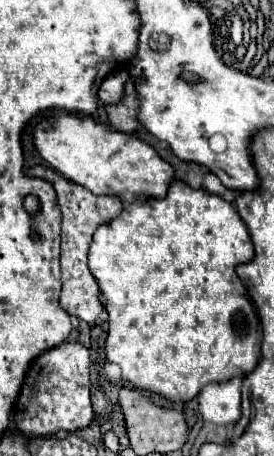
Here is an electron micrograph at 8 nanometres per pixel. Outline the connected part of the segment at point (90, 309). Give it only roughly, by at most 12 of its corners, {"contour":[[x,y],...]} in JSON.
{"contour":[[62,174],[50,180],[62,212],[60,306],[94,324],[104,306],[88,268],[94,230],[122,212]]}

